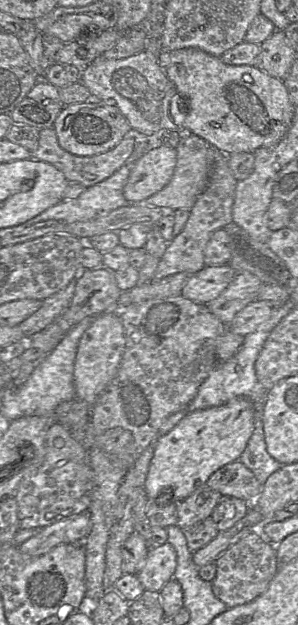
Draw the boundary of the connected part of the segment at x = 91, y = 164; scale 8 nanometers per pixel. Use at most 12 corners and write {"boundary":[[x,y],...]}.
{"boundary":[[54,128],[39,130],[32,158],[70,182],[92,187],[118,171],[134,151],[125,136],[114,148],[77,156]]}

